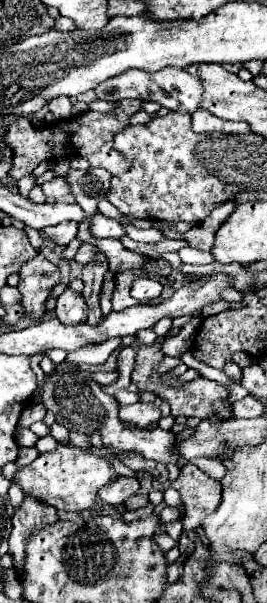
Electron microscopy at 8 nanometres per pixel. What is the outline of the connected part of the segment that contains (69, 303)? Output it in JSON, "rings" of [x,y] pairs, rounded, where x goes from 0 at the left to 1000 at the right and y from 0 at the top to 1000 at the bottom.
{"rings":[[[243,479],[243,486],[213,496],[206,522],[243,539],[318,536],[326,532],[326,506],[318,506],[318,496],[296,486],[281,486],[266,479]]]}

